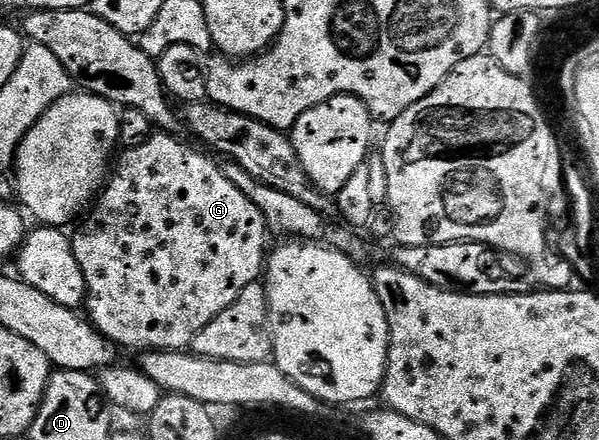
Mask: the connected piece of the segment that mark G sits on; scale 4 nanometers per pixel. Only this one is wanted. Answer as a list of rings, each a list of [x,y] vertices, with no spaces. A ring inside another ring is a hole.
[[[154,133],[143,145],[122,150],[120,152],[121,160],[119,160],[119,155],[103,190],[96,196],[95,202],[88,212],[90,215],[86,214],[80,220],[81,228],[75,233],[72,232],[71,235],[75,249],[75,261],[79,261],[79,269],[83,269],[85,278],[87,318],[96,327],[97,332],[105,339],[111,340],[114,347],[118,349],[126,347],[129,351],[144,353],[146,351],[185,351],[192,348],[195,333],[200,333],[209,322],[215,321],[215,317],[219,317],[219,313],[223,313],[223,309],[227,309],[227,305],[231,305],[235,301],[235,297],[239,297],[239,293],[243,293],[243,289],[247,289],[247,285],[258,282],[262,278],[267,262],[267,246],[265,247],[267,228],[263,213],[259,209],[255,209],[253,202],[234,183],[227,181],[219,163],[217,167],[216,158],[210,157],[204,150],[198,149],[196,146],[193,148],[188,147],[185,143],[180,143],[177,138],[178,136],[173,133]]]

